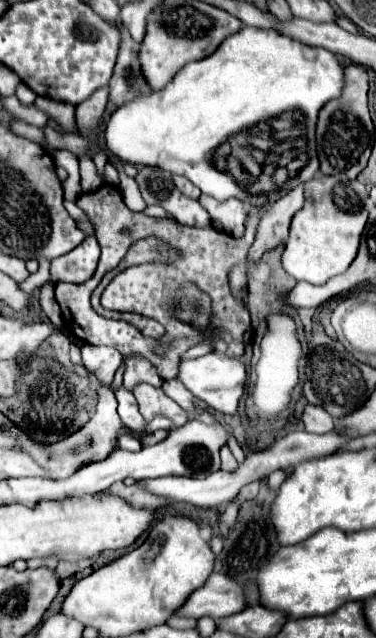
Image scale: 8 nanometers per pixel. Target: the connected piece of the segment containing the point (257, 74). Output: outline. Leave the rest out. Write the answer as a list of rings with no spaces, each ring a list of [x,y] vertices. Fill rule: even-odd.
[[[247,27],[229,35],[219,49],[201,59],[185,65],[177,73],[177,77],[161,91],[151,95],[141,95],[135,101],[119,107],[105,129],[105,149],[119,157],[125,163],[133,163],[139,167],[159,167],[169,173],[185,175],[193,185],[201,189],[201,193],[217,197],[217,199],[247,199],[257,195],[257,203],[265,203],[269,191],[273,189],[273,201],[277,201],[285,191],[309,181],[319,171],[319,159],[315,149],[315,125],[321,107],[331,101],[333,97],[341,95],[343,89],[343,65],[339,57],[321,47],[309,47],[297,39],[287,35],[279,35],[275,29],[257,29]],[[241,131],[251,133],[255,137],[255,145],[267,153],[265,165],[279,165],[279,171],[261,171],[259,179],[251,187],[239,185],[231,175],[219,171],[211,161],[209,155],[225,143],[231,135]],[[283,159],[291,159],[289,165],[283,165]]]

